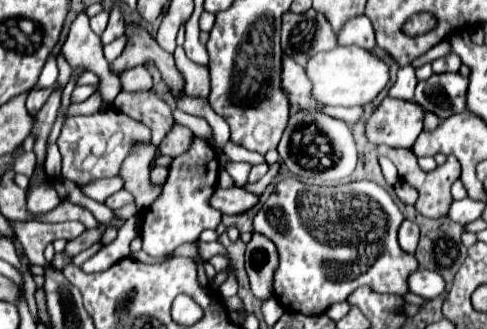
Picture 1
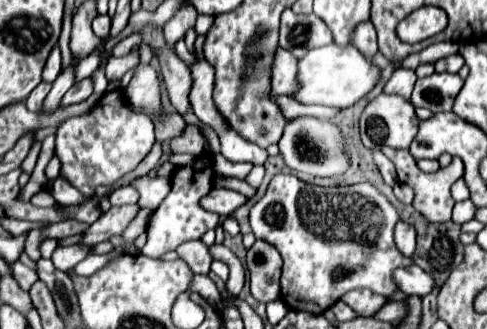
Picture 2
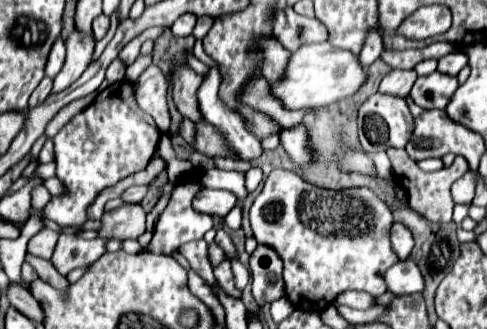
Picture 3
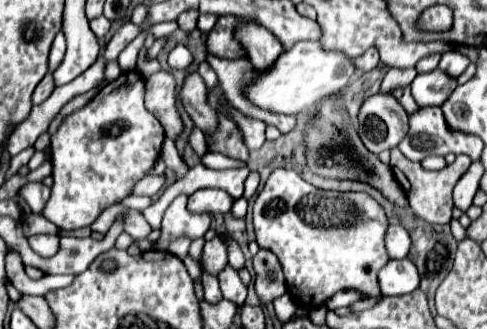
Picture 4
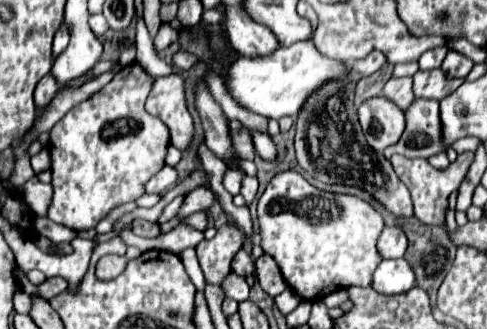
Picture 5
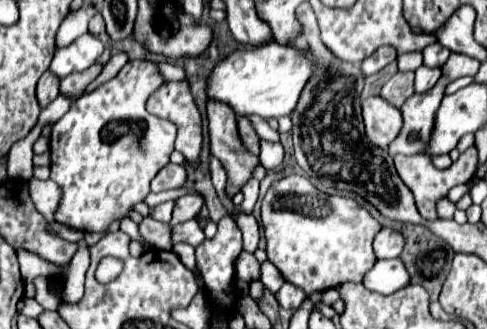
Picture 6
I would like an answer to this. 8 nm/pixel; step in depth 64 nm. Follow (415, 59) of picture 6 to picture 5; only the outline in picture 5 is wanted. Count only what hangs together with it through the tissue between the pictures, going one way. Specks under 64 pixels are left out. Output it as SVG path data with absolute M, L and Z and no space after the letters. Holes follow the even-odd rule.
M412 62L412 64L398 64L394 66L394 72L392 72L392 78L404 78L404 76L414 76L418 72L418 64Z

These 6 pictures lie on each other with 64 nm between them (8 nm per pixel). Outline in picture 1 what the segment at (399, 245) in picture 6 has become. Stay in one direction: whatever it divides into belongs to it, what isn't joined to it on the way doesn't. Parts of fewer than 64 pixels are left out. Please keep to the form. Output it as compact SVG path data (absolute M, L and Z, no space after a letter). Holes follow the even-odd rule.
M404 220L402 226L400 226L400 230L398 230L400 248L402 248L404 252L414 254L414 252L416 252L418 238L420 238L420 228L418 228L418 224L412 222L412 220Z

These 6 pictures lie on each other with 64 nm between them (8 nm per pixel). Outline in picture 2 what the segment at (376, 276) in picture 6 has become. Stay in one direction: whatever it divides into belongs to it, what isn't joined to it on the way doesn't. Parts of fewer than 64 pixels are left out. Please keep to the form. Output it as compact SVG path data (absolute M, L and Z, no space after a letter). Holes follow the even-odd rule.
M412 264L410 268L400 268L394 272L394 280L398 284L398 288L404 292L404 294L416 294L416 296L426 296L434 290L436 286L436 280L424 272L420 266Z

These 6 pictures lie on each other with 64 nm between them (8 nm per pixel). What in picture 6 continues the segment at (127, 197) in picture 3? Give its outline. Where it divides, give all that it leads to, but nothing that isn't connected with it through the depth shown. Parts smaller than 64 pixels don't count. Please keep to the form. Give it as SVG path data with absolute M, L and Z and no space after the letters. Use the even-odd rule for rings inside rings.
M168 164L164 166L152 180L152 192L160 192L160 190L172 190L172 188L180 188L186 180L186 170L178 164Z

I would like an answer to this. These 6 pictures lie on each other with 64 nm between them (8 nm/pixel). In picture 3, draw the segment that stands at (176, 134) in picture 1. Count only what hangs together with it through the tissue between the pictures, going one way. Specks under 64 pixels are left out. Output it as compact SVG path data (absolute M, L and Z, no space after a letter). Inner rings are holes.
M196 122L196 134L194 134L194 142L188 144L194 152L202 152L206 156L232 156L228 152L228 148L224 146L220 134L216 132L216 128L212 128L206 122Z

